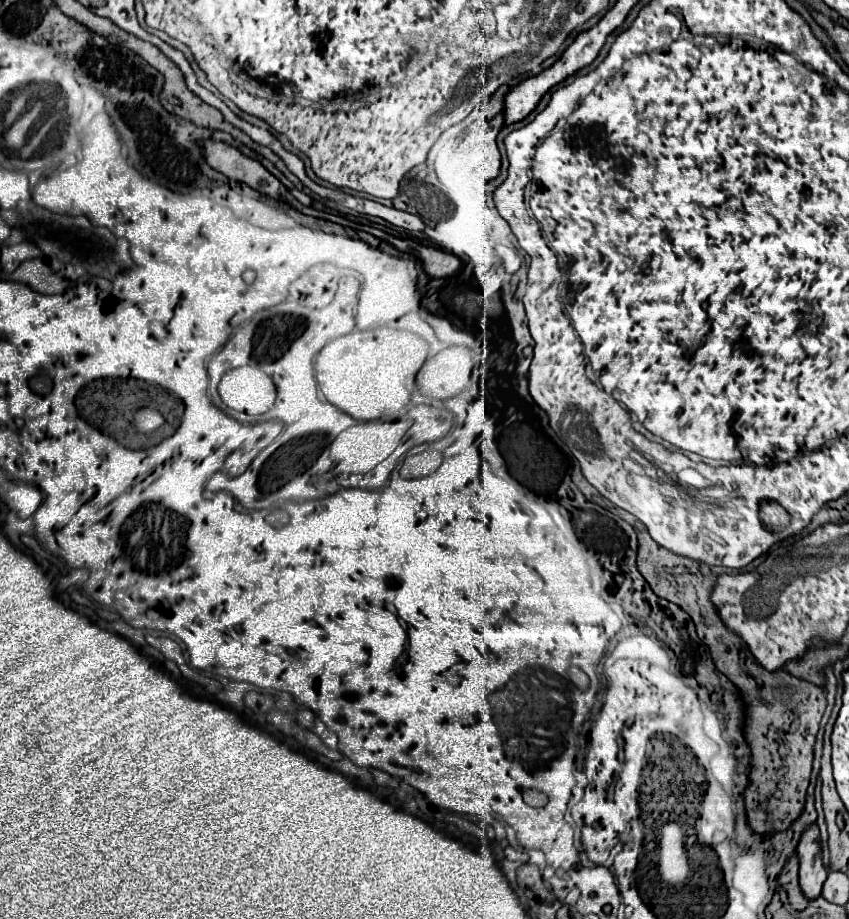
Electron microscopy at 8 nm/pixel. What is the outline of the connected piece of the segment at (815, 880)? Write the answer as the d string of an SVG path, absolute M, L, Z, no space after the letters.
M810 825L796 847L796 855L800 857L800 889L808 901L818 899L822 885L828 877L828 871L822 865L820 843L818 843L818 827Z

